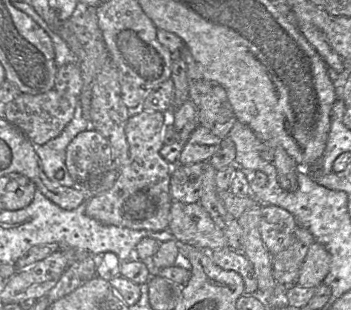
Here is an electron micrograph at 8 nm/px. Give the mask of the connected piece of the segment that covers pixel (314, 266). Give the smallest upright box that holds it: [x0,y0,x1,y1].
[297,242,331,287]

